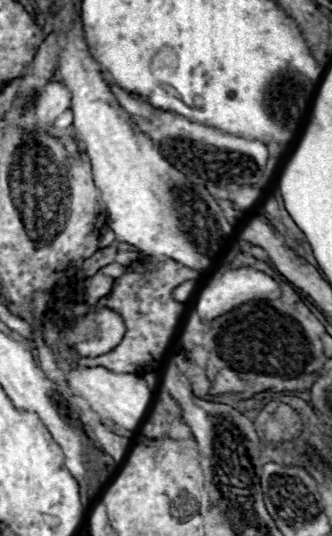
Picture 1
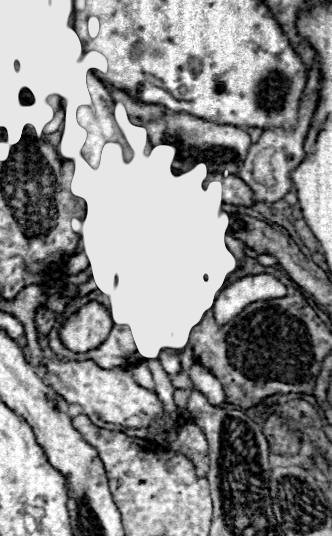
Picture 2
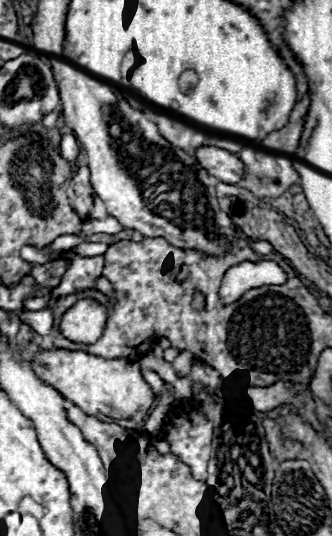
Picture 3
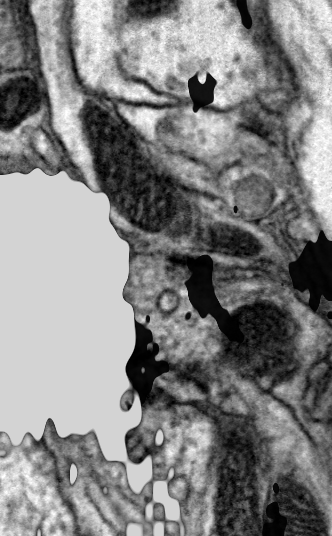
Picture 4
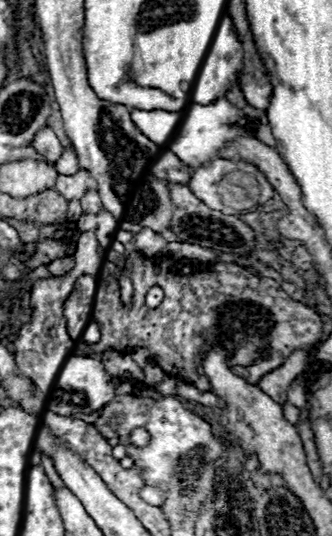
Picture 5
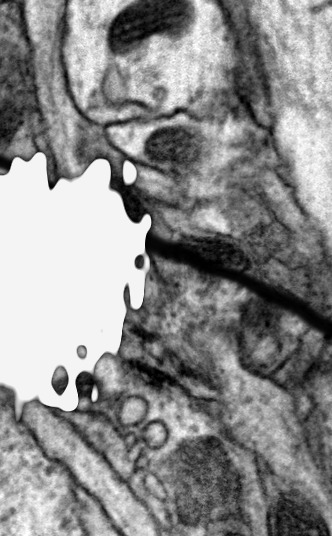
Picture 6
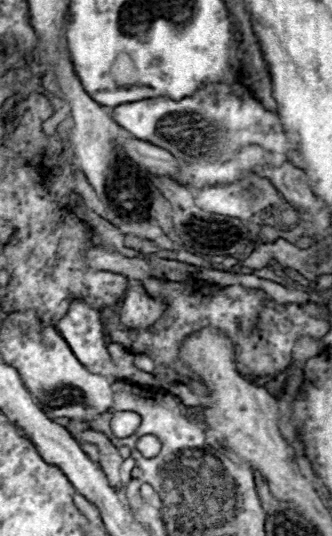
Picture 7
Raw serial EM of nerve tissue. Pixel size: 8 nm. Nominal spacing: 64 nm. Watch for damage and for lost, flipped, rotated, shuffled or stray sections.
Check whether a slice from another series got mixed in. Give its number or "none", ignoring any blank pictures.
none

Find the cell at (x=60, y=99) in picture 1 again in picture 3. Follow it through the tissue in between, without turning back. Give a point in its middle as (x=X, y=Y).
(x=26, y=89)

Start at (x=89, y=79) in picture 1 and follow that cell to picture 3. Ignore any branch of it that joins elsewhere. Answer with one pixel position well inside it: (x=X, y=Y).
(x=146, y=187)

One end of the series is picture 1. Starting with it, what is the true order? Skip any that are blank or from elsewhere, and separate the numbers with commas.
1, 2, 3, 4, 5, 6, 7

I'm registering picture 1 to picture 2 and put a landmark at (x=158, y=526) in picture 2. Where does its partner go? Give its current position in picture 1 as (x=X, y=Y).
(x=146, y=519)

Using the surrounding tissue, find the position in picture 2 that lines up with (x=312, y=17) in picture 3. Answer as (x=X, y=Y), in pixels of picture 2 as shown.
(x=315, y=9)

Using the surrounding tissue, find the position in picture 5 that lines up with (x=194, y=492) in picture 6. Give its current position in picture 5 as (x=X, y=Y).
(x=183, y=498)

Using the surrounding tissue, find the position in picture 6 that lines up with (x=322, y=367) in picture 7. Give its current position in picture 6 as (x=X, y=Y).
(x=330, y=350)

